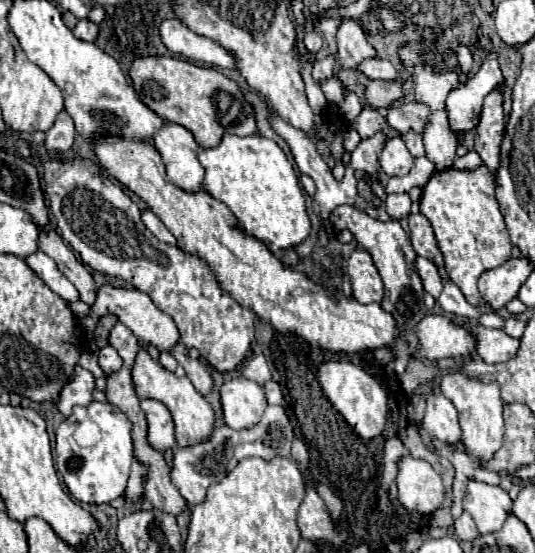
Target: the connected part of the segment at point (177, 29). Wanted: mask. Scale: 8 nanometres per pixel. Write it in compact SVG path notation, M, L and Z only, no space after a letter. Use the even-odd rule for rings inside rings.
M167 18L159 24L161 42L173 52L195 62L207 62L221 68L235 68L235 58L209 38L191 32L181 20Z

